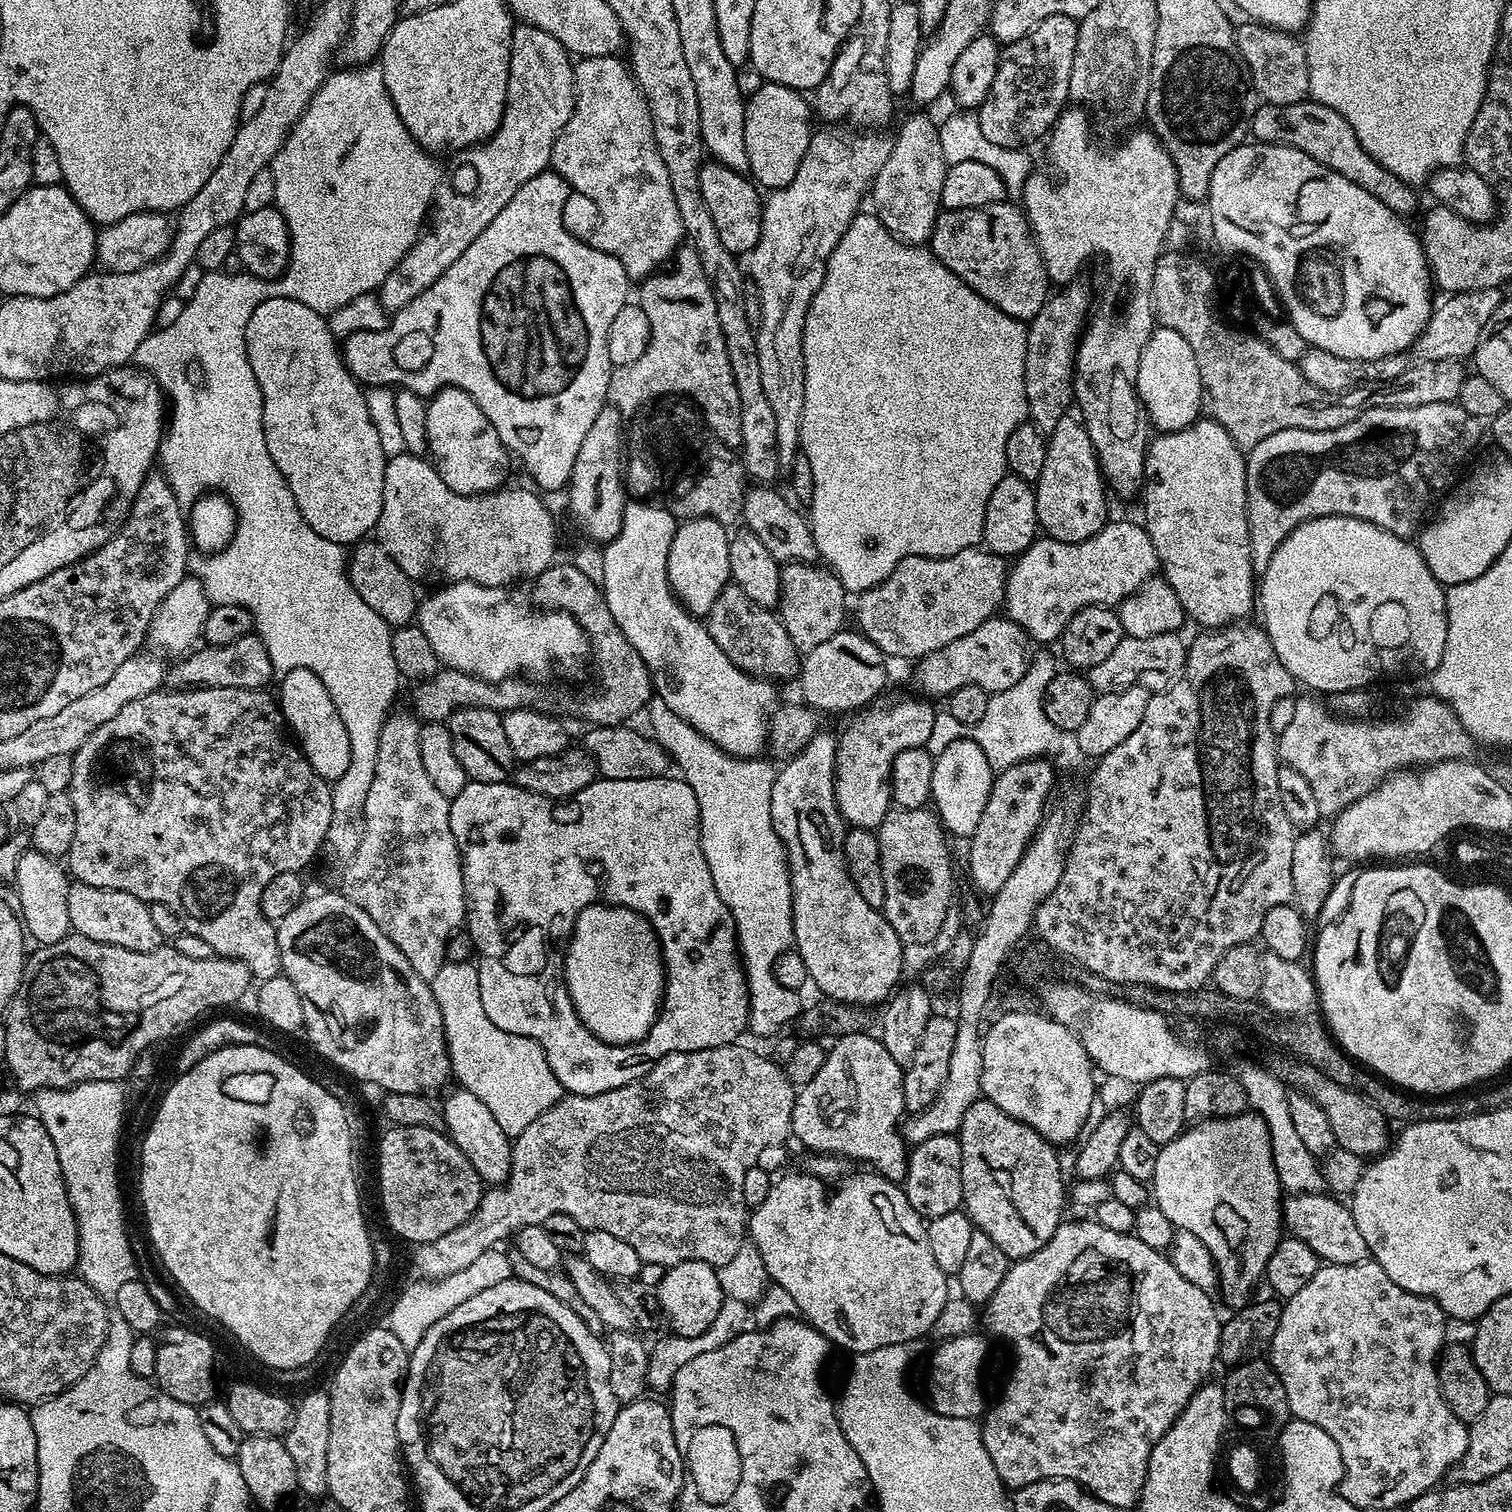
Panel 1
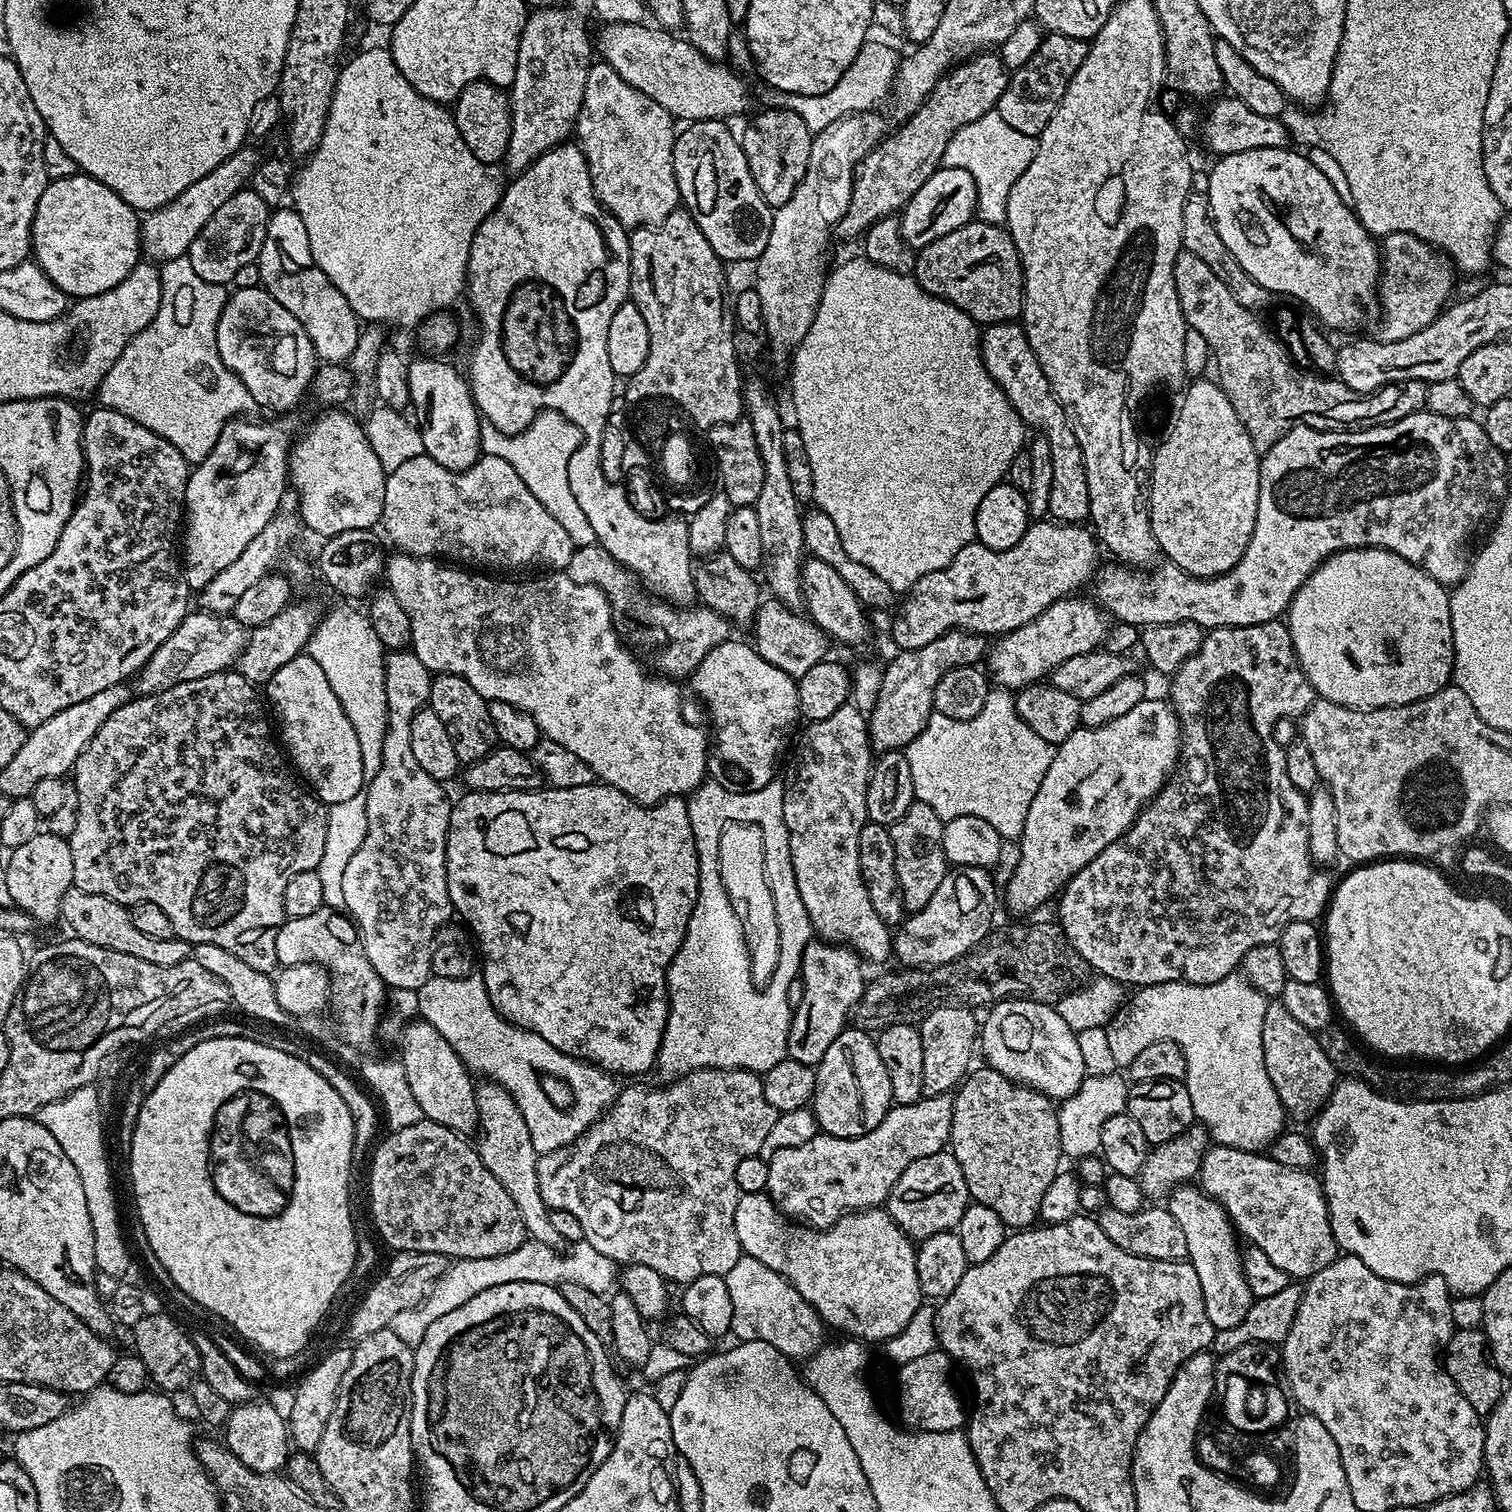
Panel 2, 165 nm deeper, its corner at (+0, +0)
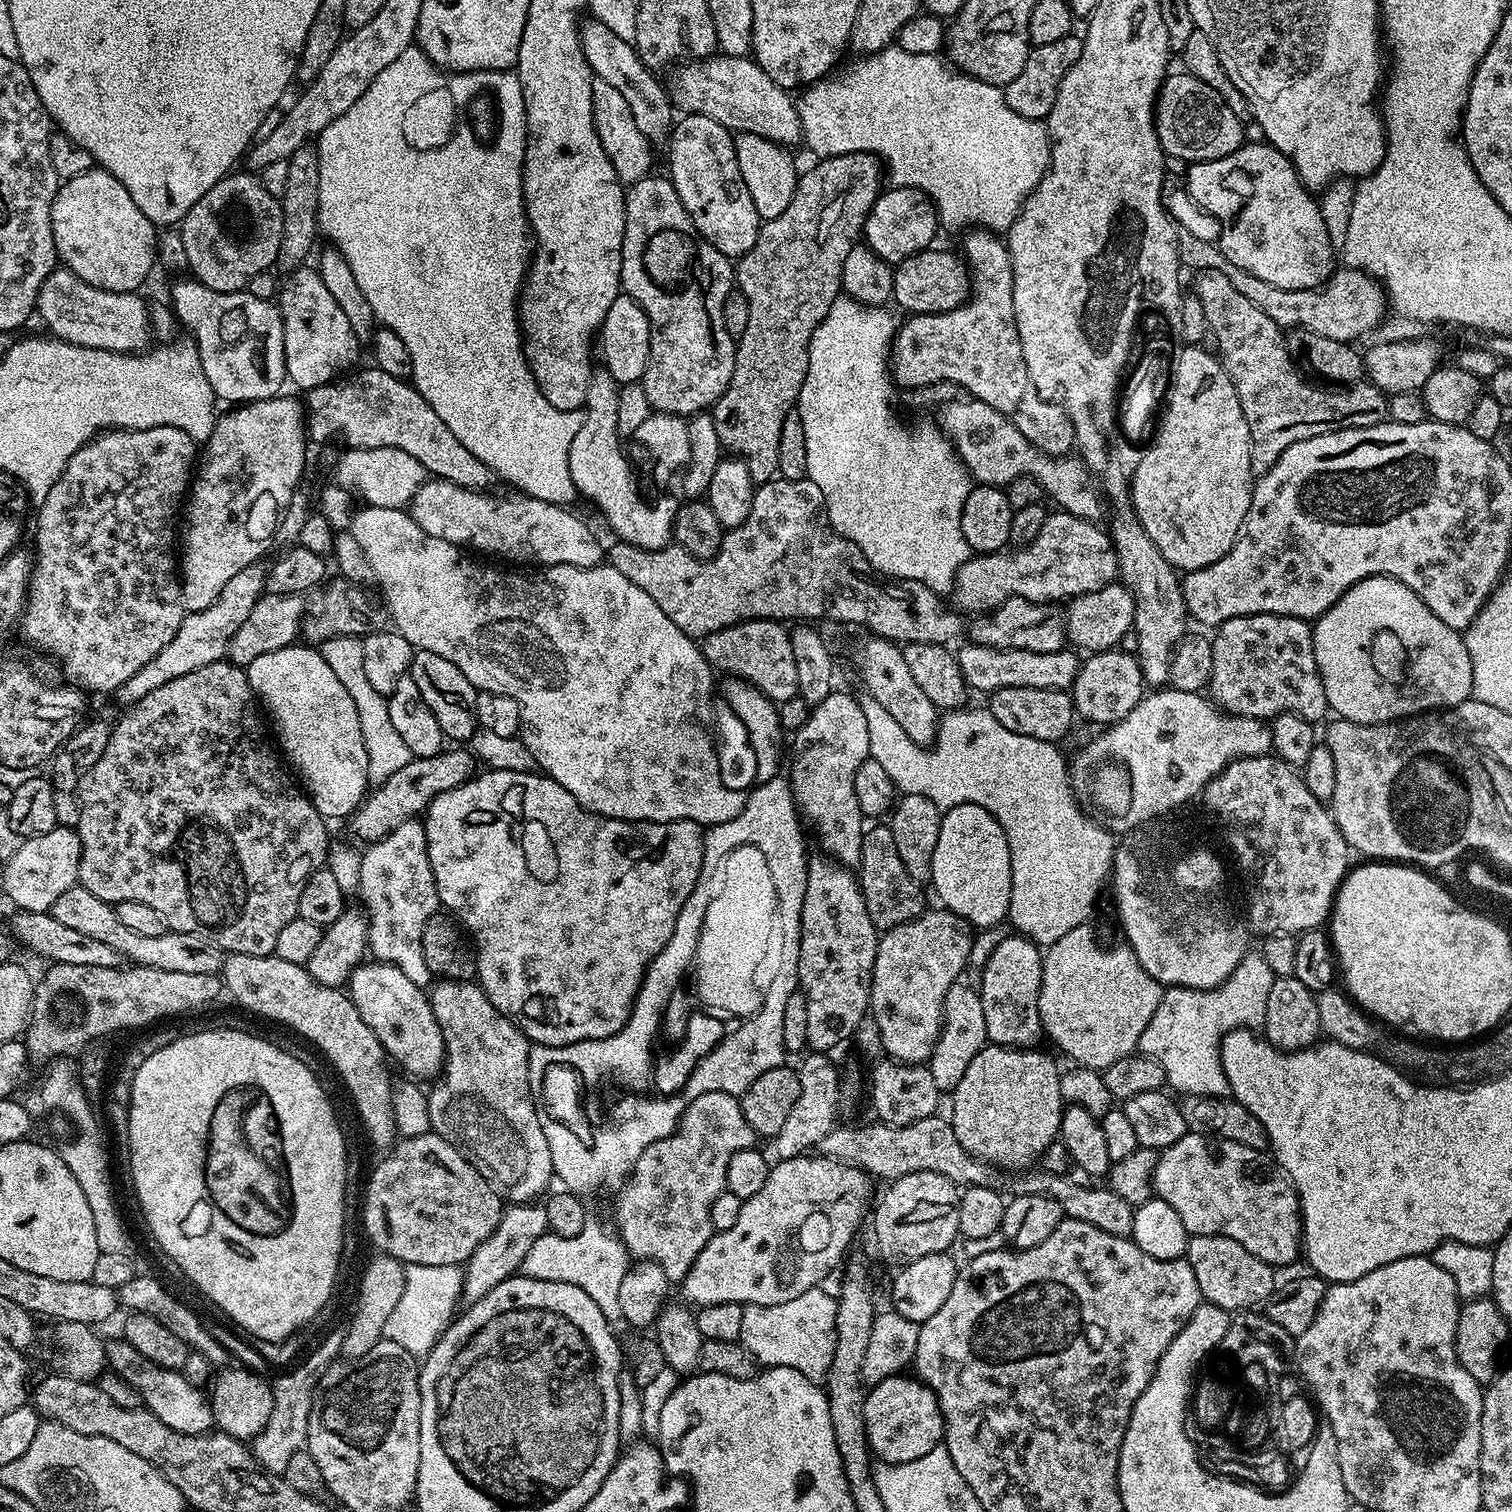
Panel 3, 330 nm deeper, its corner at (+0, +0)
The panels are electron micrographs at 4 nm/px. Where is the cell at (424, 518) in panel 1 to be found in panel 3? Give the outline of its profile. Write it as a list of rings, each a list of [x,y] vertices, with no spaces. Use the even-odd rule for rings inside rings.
[[[425,479],[424,485],[414,494],[410,505],[410,515],[426,534],[434,534],[434,538],[442,538],[457,546],[469,544],[488,556],[501,556],[504,560],[517,560],[520,566],[547,566],[549,564],[565,564],[579,568],[592,568],[601,563],[606,556],[606,548],[594,533],[588,529],[584,520],[579,520],[571,511],[571,507],[563,504],[551,504],[533,496],[512,494],[516,496],[491,496],[488,490],[463,488],[449,480]]]

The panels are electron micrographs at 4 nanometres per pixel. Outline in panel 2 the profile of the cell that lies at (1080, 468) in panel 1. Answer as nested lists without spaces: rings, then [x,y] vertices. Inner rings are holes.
[[[1019,323],[989,324],[980,338],[980,353],[986,370],[1000,389],[1010,398],[1014,410],[1029,429],[1050,442],[1050,458],[1054,458],[1054,486],[1050,486],[1048,516],[1061,524],[1084,524],[1090,510],[1090,494],[1086,486],[1086,466],[1082,462],[1082,446],[1074,438],[1064,408],[1052,392],[1050,382]]]

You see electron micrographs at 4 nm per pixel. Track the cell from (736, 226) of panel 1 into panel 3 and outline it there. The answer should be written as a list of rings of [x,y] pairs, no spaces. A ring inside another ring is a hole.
[[[684,114],[675,121],[667,148],[667,175],[696,229],[723,256],[744,256],[754,246],[762,221],[746,182],[742,182],[742,170],[738,170],[733,133],[714,122],[714,118]]]

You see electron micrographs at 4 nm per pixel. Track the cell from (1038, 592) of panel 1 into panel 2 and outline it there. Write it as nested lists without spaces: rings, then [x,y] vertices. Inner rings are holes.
[[[1421,410],[1393,424],[1383,424],[1377,428],[1363,428],[1360,432],[1319,432],[1313,428],[1298,426],[1282,438],[1278,438],[1278,442],[1274,442],[1274,446],[1270,446],[1270,450],[1263,453],[1260,462],[1258,518],[1254,522],[1254,534],[1250,538],[1250,546],[1246,546],[1246,554],[1242,554],[1238,566],[1234,566],[1221,576],[1205,578],[1191,576],[1186,570],[1182,570],[1177,564],[1171,562],[1157,563],[1151,570],[1133,568],[1119,562],[1101,563],[1097,567],[1094,577],[1094,585],[1096,584],[1095,603],[1099,604],[1113,621],[1137,626],[1172,624],[1186,620],[1197,623],[1203,630],[1254,626],[1262,622],[1280,620],[1287,613],[1288,603],[1294,598],[1296,591],[1304,585],[1306,578],[1310,578],[1310,574],[1323,560],[1336,552],[1341,552],[1343,548],[1385,548],[1402,558],[1406,558],[1406,562],[1417,564],[1426,574],[1433,576],[1438,583],[1445,586],[1455,586],[1463,582],[1465,574],[1468,573],[1470,563],[1468,539],[1484,523],[1487,525],[1497,515],[1504,496],[1510,490],[1508,464],[1504,460],[1507,460],[1505,453],[1500,452],[1498,446],[1494,446],[1494,442],[1490,442],[1490,438],[1486,438],[1483,423],[1476,418],[1446,418],[1442,414]]]

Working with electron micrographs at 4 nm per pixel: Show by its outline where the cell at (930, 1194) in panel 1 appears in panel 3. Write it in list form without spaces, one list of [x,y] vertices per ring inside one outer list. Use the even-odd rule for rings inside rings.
[[[918,1170],[914,1174],[906,1174],[902,1178],[891,1181],[887,1185],[884,1197],[876,1204],[876,1217],[872,1220],[872,1228],[876,1231],[876,1244],[880,1252],[896,1266],[914,1262],[914,1258],[926,1258],[926,1254],[948,1252],[951,1244],[958,1240],[958,1206],[960,1205],[961,1189],[950,1178],[942,1174],[934,1174],[930,1170]]]

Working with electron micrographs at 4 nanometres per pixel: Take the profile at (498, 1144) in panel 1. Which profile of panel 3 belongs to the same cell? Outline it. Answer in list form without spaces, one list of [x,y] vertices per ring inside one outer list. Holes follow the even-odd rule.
[[[383,962],[368,963],[361,963],[359,968],[355,968],[346,985],[346,992],[358,1014],[377,1035],[387,1055],[392,1060],[396,1059],[409,1072],[409,1077],[439,1076],[444,1067],[444,1039],[434,1018],[429,993],[410,982],[398,966]]]

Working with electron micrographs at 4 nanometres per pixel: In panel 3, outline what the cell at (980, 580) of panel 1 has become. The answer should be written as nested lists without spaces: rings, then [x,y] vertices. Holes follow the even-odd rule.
[[[1053,511],[1046,522],[1042,522],[1038,538],[1030,543],[1015,550],[976,554],[967,560],[956,575],[950,593],[951,603],[961,613],[984,614],[1011,596],[1021,596],[1035,604],[1047,604],[1102,590],[1102,586],[1117,579],[1118,569],[1111,535],[1100,527],[1099,523],[1083,520],[1069,512]]]

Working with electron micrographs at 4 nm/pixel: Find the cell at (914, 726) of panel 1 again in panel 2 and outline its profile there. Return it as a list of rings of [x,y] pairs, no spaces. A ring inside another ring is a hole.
[[[953,630],[934,638],[934,642],[926,642],[926,646],[897,651],[897,656],[883,665],[878,698],[872,711],[867,713],[871,747],[880,754],[907,748],[918,734],[922,734],[932,716],[932,695],[941,678],[952,668],[979,665],[989,647],[989,641],[981,633]]]

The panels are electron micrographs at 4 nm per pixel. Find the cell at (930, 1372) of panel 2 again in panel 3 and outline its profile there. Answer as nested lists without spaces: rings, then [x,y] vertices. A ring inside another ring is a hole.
[[[906,1375],[890,1376],[878,1382],[877,1385],[867,1389],[864,1398],[864,1425],[868,1435],[868,1446],[872,1449],[873,1457],[885,1464],[914,1462],[914,1458],[922,1458],[930,1454],[930,1450],[941,1447],[944,1438],[944,1413],[940,1410],[935,1394],[923,1380]]]

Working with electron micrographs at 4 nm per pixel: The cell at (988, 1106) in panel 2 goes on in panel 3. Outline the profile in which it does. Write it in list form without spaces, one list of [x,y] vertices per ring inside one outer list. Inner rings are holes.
[[[989,1043],[978,1054],[974,1054],[974,1062],[970,1062],[970,1067],[966,1069],[966,1074],[962,1078],[962,1082],[958,1082],[958,1086],[950,1094],[952,1100],[952,1113],[950,1119],[952,1129],[954,1130],[954,1138],[958,1138],[958,1142],[967,1150],[971,1156],[977,1156],[980,1160],[985,1160],[987,1164],[994,1164],[1001,1170],[1007,1168],[1016,1168],[1012,1170],[1028,1170],[1033,1167],[1034,1162],[1041,1159],[1041,1153],[1046,1150],[1051,1143],[1058,1140],[1060,1134],[1060,1123],[1062,1122],[1062,1114],[1066,1107],[1066,1101],[1063,1098],[1060,1089],[1061,1069],[1056,1069],[1056,1064],[1044,1052],[1039,1052],[1039,1047],[1030,1048],[1003,1048],[1001,1044]]]

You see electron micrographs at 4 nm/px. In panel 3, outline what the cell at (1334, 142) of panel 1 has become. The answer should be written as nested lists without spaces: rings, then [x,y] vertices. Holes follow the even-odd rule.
[[[1186,70],[1173,71],[1165,76],[1160,94],[1156,97],[1156,133],[1165,157],[1176,160],[1217,160],[1236,152],[1245,143],[1245,121],[1239,120],[1226,106],[1222,94],[1214,86],[1206,86]]]

